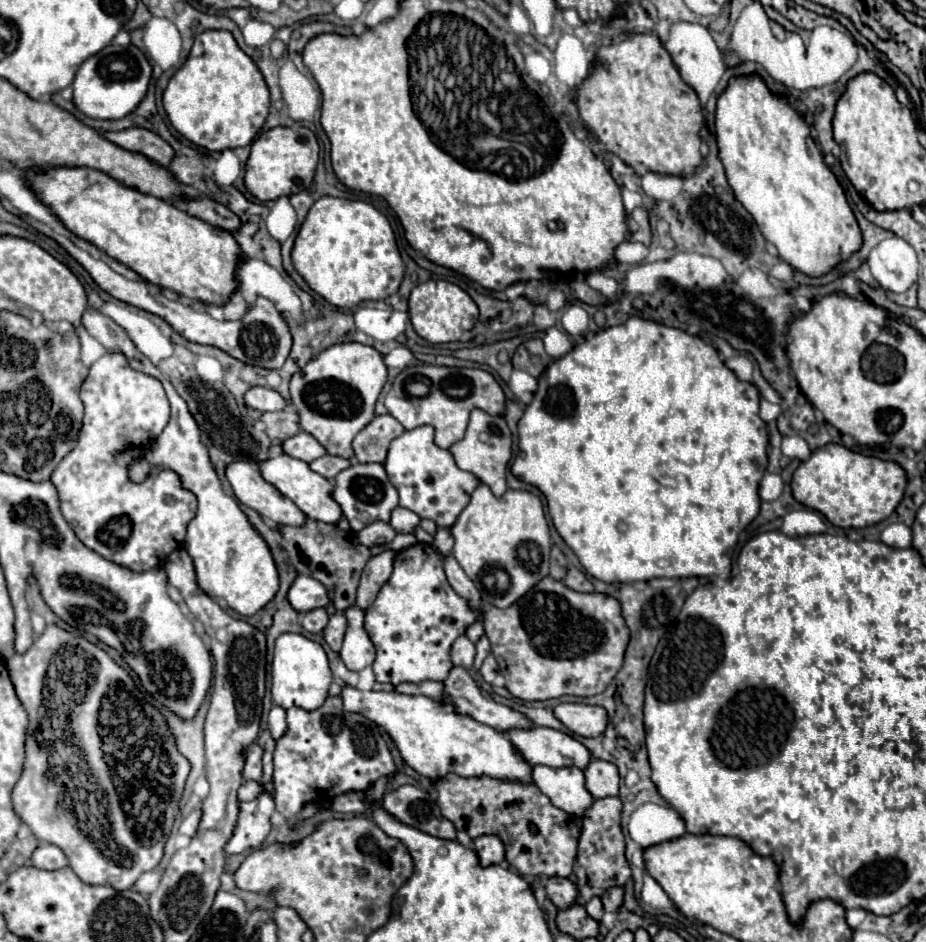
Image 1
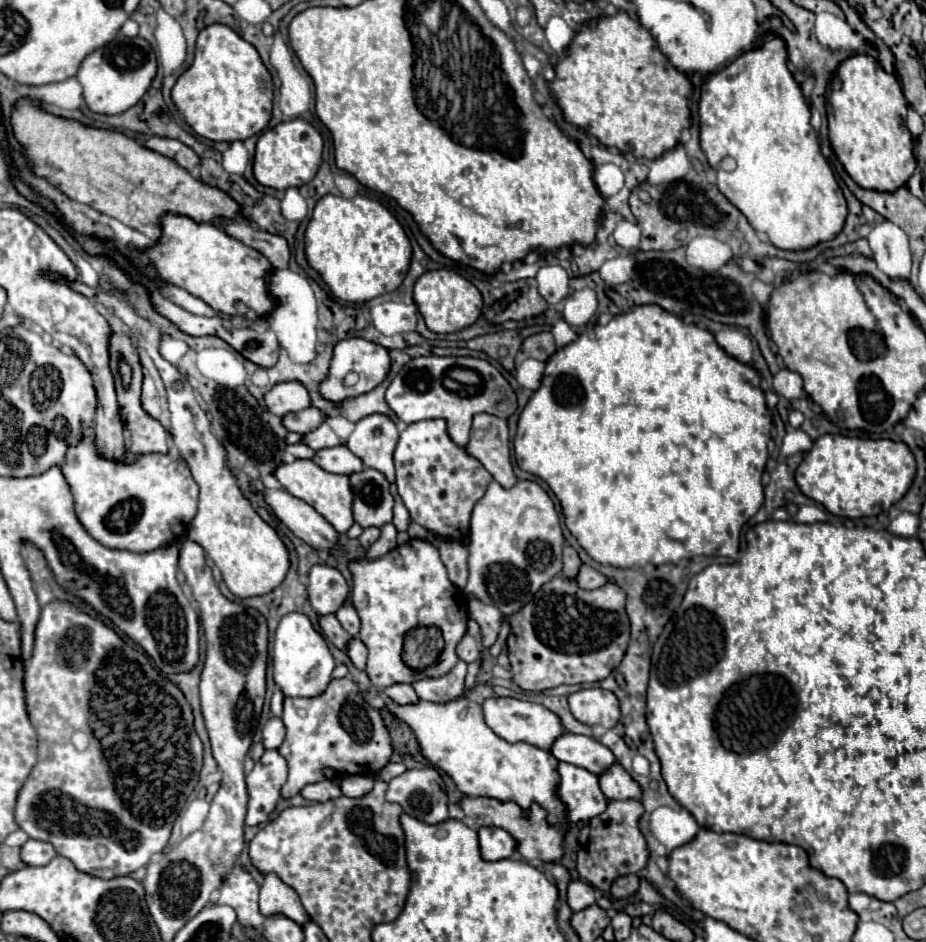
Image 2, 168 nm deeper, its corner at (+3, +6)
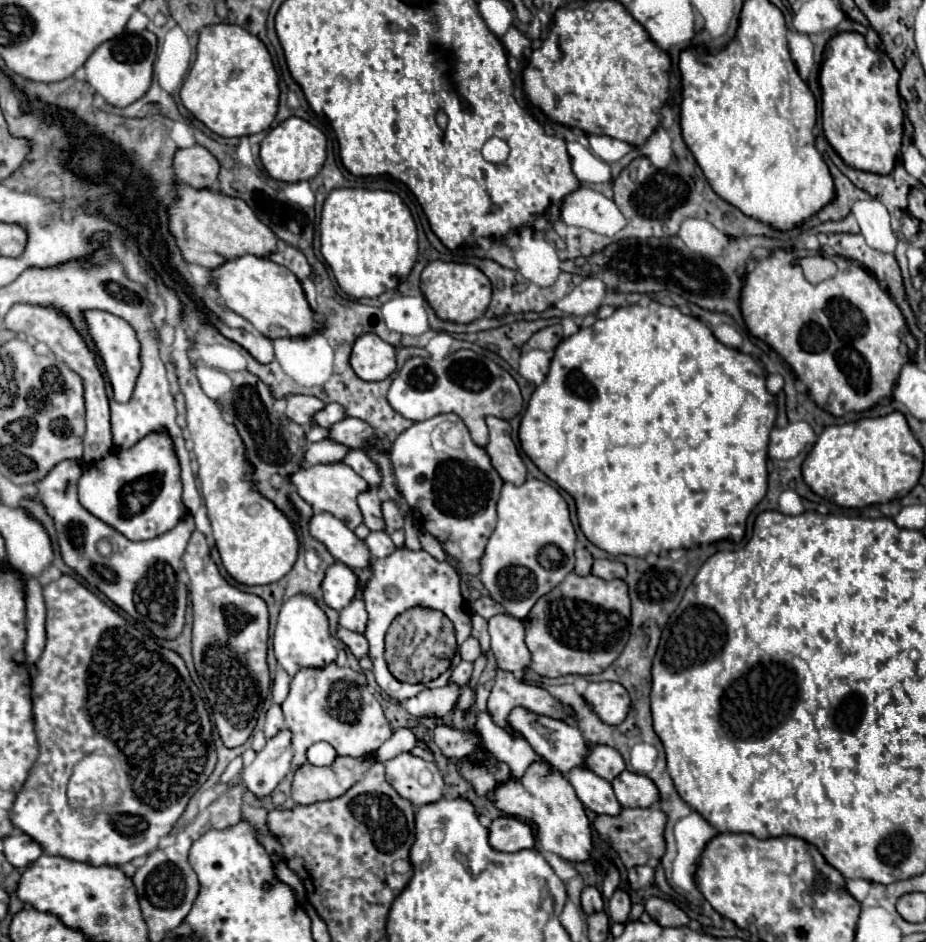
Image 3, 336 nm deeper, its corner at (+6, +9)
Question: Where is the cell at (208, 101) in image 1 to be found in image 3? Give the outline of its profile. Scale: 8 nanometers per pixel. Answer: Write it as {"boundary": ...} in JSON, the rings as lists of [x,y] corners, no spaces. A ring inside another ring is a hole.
{"boundary":[[[208,25],[200,31],[196,61],[180,89],[182,105],[220,137],[268,131],[278,111],[278,75],[264,43],[240,25]]]}

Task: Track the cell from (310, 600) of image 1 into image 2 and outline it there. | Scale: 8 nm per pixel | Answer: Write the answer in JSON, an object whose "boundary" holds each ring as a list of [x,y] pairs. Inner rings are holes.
{"boundary":[[[313,566],[307,578],[307,590],[313,610],[321,616],[335,614],[349,596],[349,584],[337,568]]]}

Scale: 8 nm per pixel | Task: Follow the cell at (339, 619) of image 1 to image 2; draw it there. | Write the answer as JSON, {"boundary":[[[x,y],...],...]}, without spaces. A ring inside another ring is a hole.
{"boundary":[[[349,604],[341,606],[335,616],[337,616],[337,620],[341,622],[341,626],[343,626],[351,636],[357,636],[357,634],[359,634],[359,630],[361,630],[361,620],[359,620],[359,614],[357,614],[357,610],[355,610],[353,606],[349,606]]]}

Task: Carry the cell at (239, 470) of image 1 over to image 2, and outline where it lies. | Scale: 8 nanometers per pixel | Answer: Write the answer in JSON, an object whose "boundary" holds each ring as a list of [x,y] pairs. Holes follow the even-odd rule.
{"boundary":[[[263,490],[267,504],[279,516],[279,520],[303,542],[315,550],[335,550],[339,544],[339,534],[333,526],[317,514],[313,506],[291,496],[285,490]]]}

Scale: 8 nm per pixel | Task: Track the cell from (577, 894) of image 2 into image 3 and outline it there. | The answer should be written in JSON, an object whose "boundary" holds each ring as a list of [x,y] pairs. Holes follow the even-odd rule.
{"boundary":[[[584,887],[582,895],[580,895],[580,903],[582,903],[582,911],[586,915],[590,915],[592,911],[604,909],[604,899],[602,899],[602,895],[598,895],[596,887]]]}

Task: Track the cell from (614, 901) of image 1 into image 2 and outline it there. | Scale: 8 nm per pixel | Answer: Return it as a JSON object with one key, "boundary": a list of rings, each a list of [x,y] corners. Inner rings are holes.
{"boundary":[[[629,874],[629,876],[621,876],[613,882],[611,886],[611,894],[613,898],[627,898],[627,896],[633,896],[639,888],[639,876],[635,874]]]}

